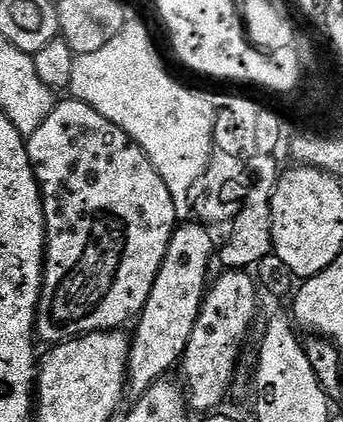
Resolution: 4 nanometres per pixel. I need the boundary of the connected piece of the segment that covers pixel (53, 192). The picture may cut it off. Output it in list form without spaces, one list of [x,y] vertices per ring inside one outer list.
[[[73,98],[59,99],[55,103],[52,114],[40,122],[40,130],[26,140],[26,149],[30,164],[34,167],[34,177],[38,180],[38,188],[42,192],[42,205],[46,219],[46,269],[42,275],[42,293],[38,303],[38,323],[36,336],[46,346],[65,344],[68,340],[77,340],[93,332],[113,332],[125,329],[126,323],[141,316],[144,306],[148,302],[148,294],[152,294],[152,286],[156,282],[156,274],[160,274],[160,266],[168,254],[170,239],[174,236],[175,228],[179,227],[180,210],[172,202],[172,194],[168,194],[168,186],[164,186],[164,178],[156,174],[156,166],[152,166],[150,159],[140,150],[140,146],[116,122],[108,122],[104,114],[92,110],[84,102]]]

